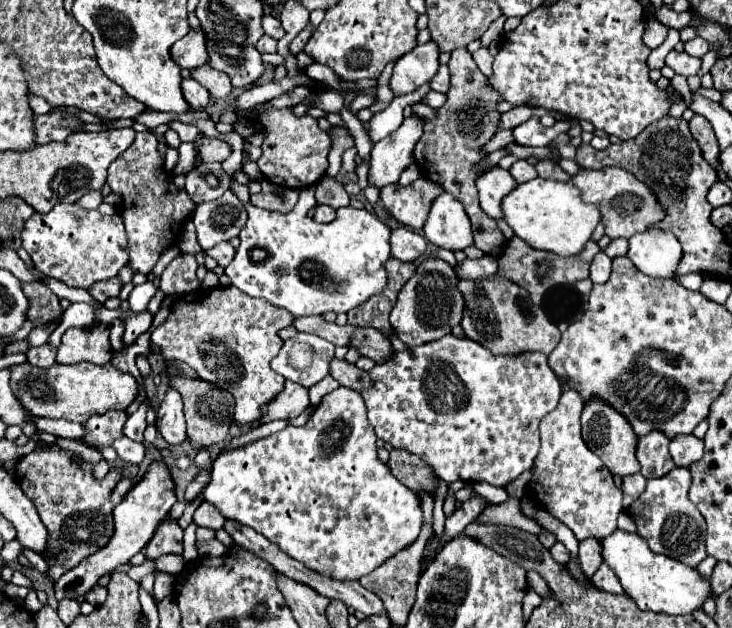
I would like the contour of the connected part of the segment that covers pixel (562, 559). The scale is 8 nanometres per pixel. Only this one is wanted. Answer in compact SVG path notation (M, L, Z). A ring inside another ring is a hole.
M555 543L551 549L551 555L553 555L553 559L557 561L557 563L561 563L561 565L567 565L569 561L571 561L571 555L569 555L569 551L567 551L567 547L563 545L563 543Z

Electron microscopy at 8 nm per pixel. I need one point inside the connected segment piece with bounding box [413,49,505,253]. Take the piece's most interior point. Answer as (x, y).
(451, 147)

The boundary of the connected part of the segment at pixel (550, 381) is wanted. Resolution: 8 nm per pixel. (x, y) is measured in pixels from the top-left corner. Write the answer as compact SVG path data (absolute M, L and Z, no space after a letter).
M453 333L445 335L439 341L431 341L431 343L419 345L419 347L413 347L409 351L399 351L389 363L377 363L367 373L371 375L371 383L373 385L369 389L365 389L365 391L359 391L359 393L363 395L363 401L365 401L365 407L367 407L367 417L369 417L369 423L375 427L375 435L379 439L383 439L385 443L391 443L395 449L405 449L405 451L425 459L445 483L453 483L453 481L461 479L465 483L467 481L487 481L487 483L491 483L495 487L505 487L507 483L517 479L523 471L527 471L533 465L533 459L539 453L539 445L541 443L539 443L537 427L539 427L541 417L551 413L557 407L559 397L561 397L561 395L557 395L559 379L549 369L547 357L541 355L539 351L521 353L521 355L493 355L483 345L479 345L479 343L475 343L475 341L467 339L467 337L455 337Z

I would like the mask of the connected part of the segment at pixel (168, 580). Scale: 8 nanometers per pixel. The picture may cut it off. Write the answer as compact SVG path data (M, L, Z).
M155 573L155 587L153 587L153 599L159 603L163 597L167 597L173 591L173 577L167 573Z

